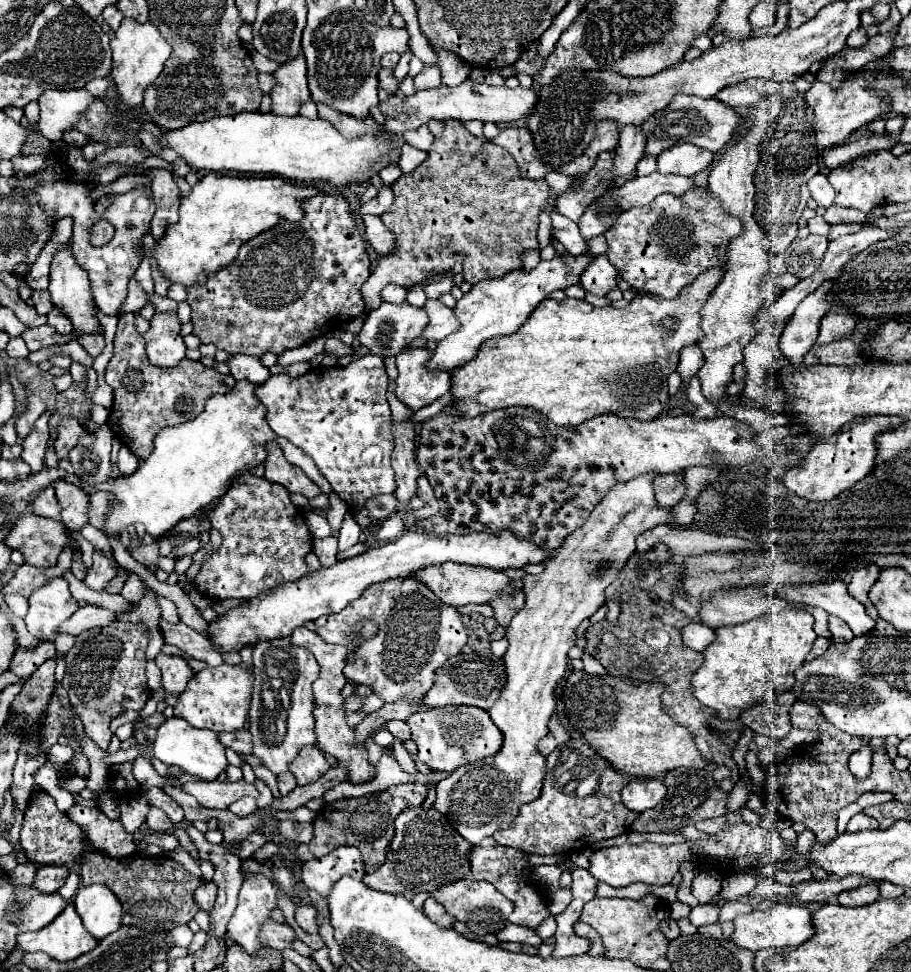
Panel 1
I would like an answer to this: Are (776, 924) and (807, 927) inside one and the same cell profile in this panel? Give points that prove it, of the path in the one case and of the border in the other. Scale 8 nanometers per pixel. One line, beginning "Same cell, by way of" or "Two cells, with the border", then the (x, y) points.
Same cell, by way of (782, 930)

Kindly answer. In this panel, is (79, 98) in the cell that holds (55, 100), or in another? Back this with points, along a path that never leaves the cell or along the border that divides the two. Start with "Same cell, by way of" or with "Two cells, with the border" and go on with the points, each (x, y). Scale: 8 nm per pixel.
Same cell, by way of (67, 102)

